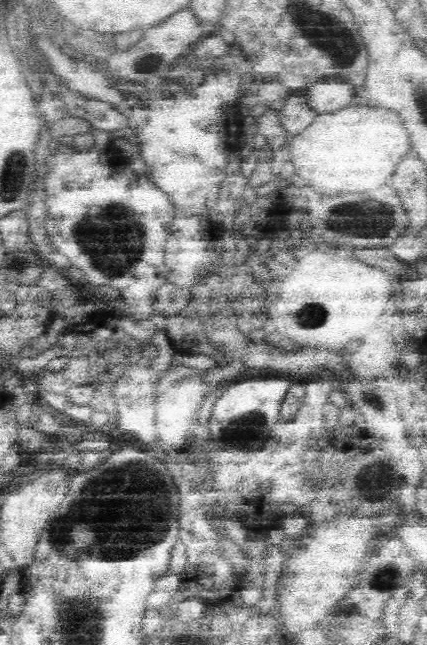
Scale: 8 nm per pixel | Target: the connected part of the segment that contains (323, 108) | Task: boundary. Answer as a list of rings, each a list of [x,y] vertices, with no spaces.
[[[320,82],[301,91],[307,105],[316,113],[333,113],[354,104],[356,92],[347,82]]]

